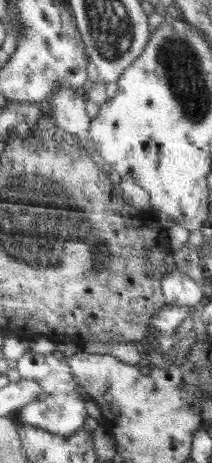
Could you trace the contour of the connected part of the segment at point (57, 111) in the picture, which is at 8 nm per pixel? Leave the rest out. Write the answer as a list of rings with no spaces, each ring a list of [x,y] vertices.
[[[60,87],[46,99],[49,104],[48,115],[56,127],[78,136],[88,131],[91,123],[91,118],[86,114],[85,101],[85,95],[68,87]]]

